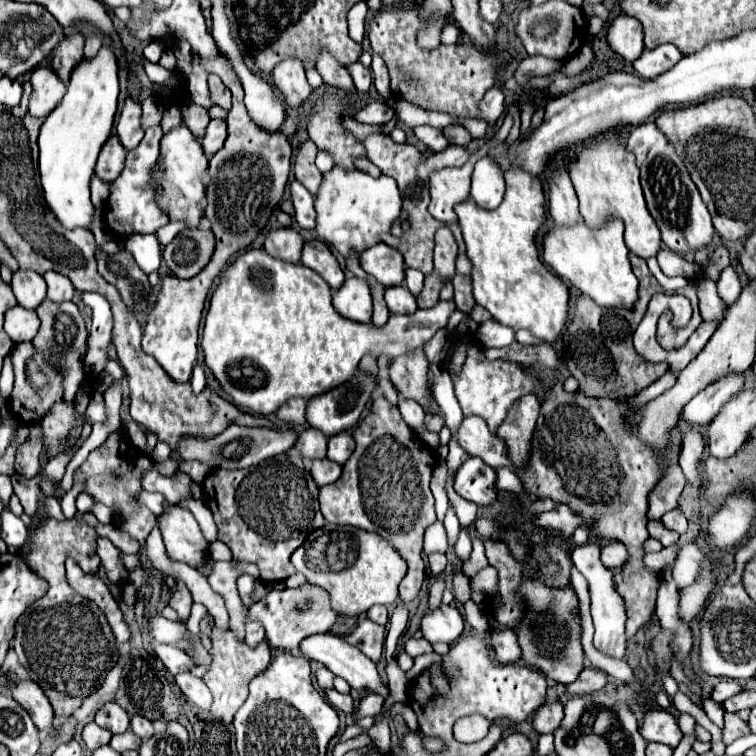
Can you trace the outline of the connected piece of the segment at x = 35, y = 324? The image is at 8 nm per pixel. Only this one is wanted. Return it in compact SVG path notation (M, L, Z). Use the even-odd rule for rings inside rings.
M19 304L5 312L5 332L17 344L21 340L33 340L39 330L39 318L35 310L21 308Z

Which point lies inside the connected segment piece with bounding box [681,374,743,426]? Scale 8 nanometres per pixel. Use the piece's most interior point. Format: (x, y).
(700, 411)

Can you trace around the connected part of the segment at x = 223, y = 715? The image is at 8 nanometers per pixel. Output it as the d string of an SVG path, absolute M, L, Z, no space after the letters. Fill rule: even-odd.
M217 626L211 632L211 642L213 642L213 662L211 662L211 670L203 676L205 684L209 686L209 690L213 694L211 714L215 718L219 718L221 722L231 722L237 708L241 708L241 704L247 700L249 680L269 664L271 648L269 648L267 640L263 640L255 648L251 648L251 646L247 646L247 642L237 640L237 636L231 630L221 630Z

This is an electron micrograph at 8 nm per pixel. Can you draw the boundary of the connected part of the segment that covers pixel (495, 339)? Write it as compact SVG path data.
M489 320L489 324L479 326L479 342L485 348L505 348L515 342L515 332L495 320Z

